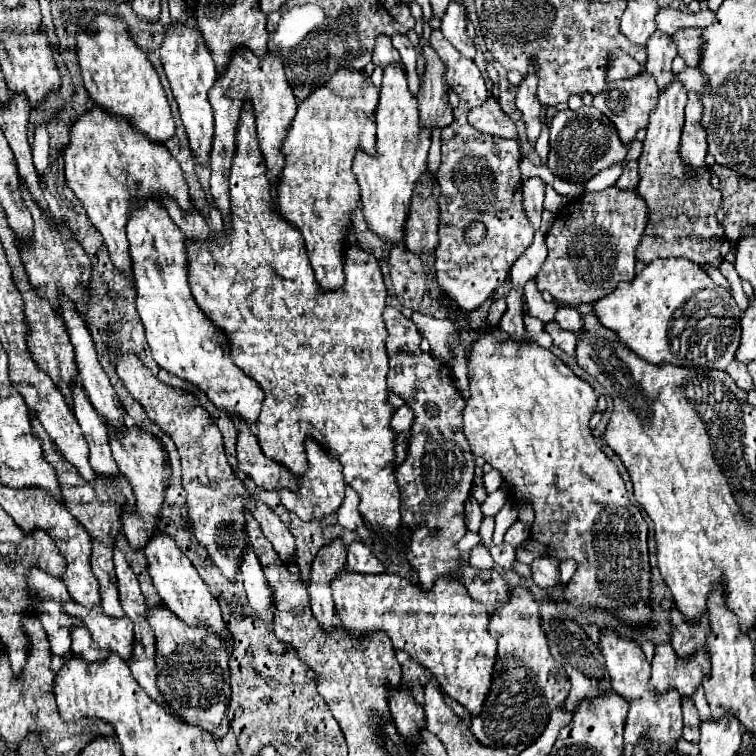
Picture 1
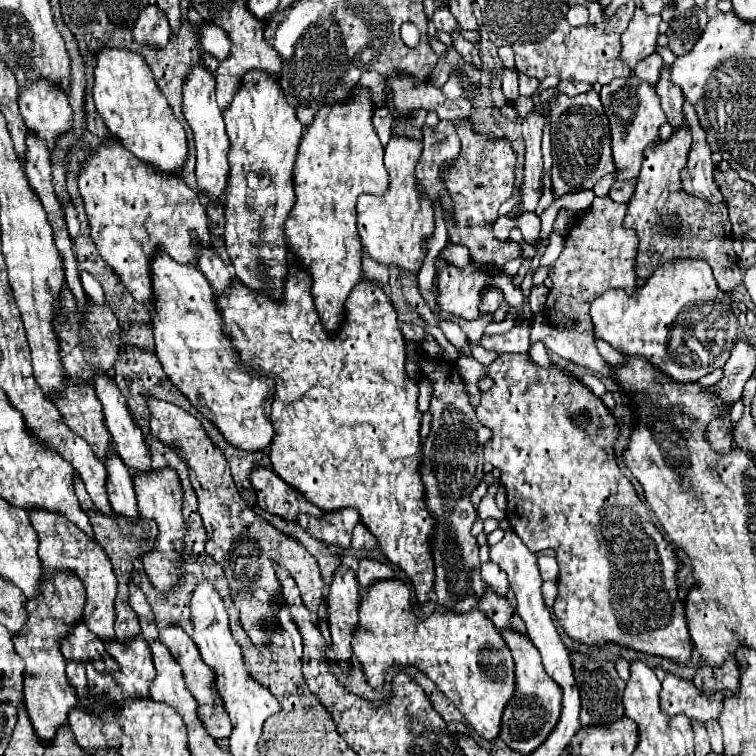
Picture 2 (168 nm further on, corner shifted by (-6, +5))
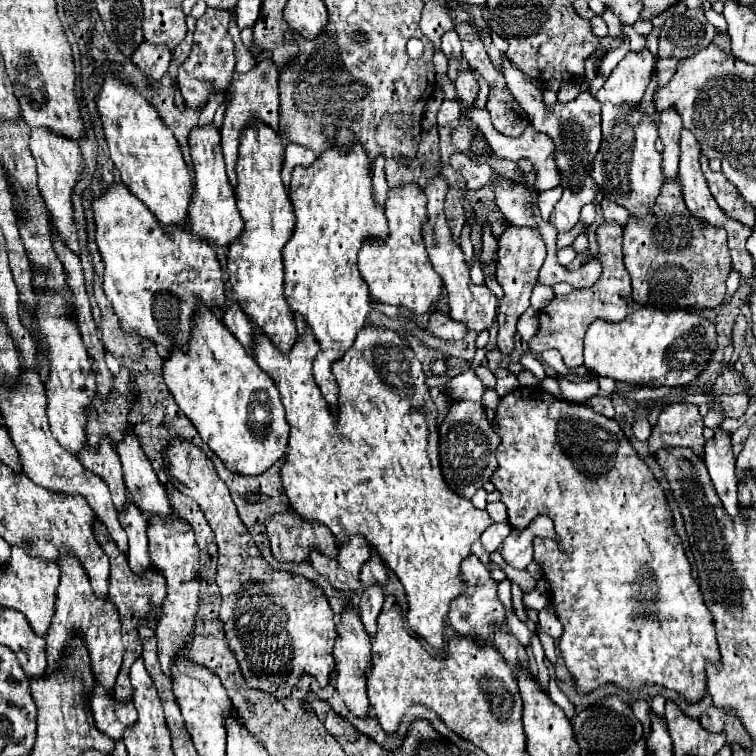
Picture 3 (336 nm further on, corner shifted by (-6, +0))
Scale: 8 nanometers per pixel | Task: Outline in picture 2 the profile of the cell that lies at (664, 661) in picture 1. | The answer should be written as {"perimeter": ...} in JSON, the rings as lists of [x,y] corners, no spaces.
{"perimeter":[[[667,674],[661,688],[661,712],[667,716],[685,714],[689,720],[707,724],[709,720],[719,718],[719,708],[723,708],[723,696],[713,698],[701,696],[691,680],[677,678]]]}

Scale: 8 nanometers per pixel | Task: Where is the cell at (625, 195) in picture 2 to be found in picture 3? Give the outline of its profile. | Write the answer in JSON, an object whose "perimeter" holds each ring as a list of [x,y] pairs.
{"perimeter":[[[603,199],[603,201],[601,201],[601,211],[603,211],[605,221],[617,221],[617,223],[621,223],[621,225],[627,223],[627,215],[629,215],[629,213],[627,213],[623,207],[619,207],[617,203],[613,203],[613,201]]]}

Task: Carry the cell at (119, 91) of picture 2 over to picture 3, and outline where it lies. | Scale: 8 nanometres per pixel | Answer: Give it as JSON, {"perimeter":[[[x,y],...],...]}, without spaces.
{"perimeter":[[[111,73],[105,77],[95,103],[121,181],[157,215],[161,223],[187,223],[187,205],[193,189],[191,175],[175,135],[163,123],[157,109],[139,93],[139,89],[135,89],[135,85],[113,77]]]}

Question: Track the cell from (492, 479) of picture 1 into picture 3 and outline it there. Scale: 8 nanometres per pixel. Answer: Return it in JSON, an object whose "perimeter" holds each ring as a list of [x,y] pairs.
{"perimeter":[[[365,325],[359,333],[357,333],[357,339],[353,343],[353,347],[333,363],[333,375],[337,379],[337,385],[339,385],[339,401],[337,401],[337,411],[331,409],[331,405],[325,401],[325,397],[321,395],[319,391],[319,385],[315,383],[313,379],[313,373],[311,373],[311,363],[315,359],[319,351],[319,343],[315,341],[313,333],[309,327],[305,327],[305,331],[297,337],[295,345],[291,347],[289,353],[283,353],[275,347],[273,341],[269,341],[269,337],[257,329],[257,337],[253,339],[253,357],[257,361],[257,365],[275,381],[275,385],[279,387],[279,393],[281,393],[281,403],[285,407],[285,419],[287,423],[291,425],[291,435],[289,435],[289,443],[287,443],[287,453],[285,453],[285,461],[283,461],[283,467],[281,467],[281,481],[283,481],[283,487],[285,487],[285,495],[289,499],[289,505],[305,519],[311,519],[311,521],[319,521],[323,525],[327,525],[331,529],[331,533],[335,535],[335,539],[339,543],[345,543],[349,541],[353,535],[361,533],[367,543],[379,553],[379,557],[385,561],[385,565],[399,577],[399,581],[403,583],[405,587],[405,593],[407,593],[407,603],[409,603],[409,611],[407,611],[407,623],[409,627],[419,635],[423,637],[433,649],[441,651],[443,649],[443,619],[447,617],[447,611],[449,611],[449,603],[457,597],[459,591],[463,591],[461,587],[461,581],[457,579],[459,575],[459,565],[463,561],[463,557],[467,557],[471,553],[471,545],[475,539],[479,539],[479,535],[493,523],[493,519],[487,515],[485,509],[477,509],[473,507],[473,503],[469,499],[463,499],[459,495],[453,495],[449,493],[447,485],[443,485],[443,477],[439,473],[439,435],[437,435],[437,407],[435,403],[431,401],[429,397],[429,389],[425,385],[425,373],[423,373],[423,367],[421,363],[415,359],[415,353],[411,351],[411,347],[407,347],[407,343],[399,337],[399,333],[391,331],[391,329],[385,329],[385,327],[373,327],[373,325]]]}

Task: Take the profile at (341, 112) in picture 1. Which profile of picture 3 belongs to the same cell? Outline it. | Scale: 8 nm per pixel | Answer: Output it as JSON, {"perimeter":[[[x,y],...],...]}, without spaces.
{"perimeter":[[[353,141],[351,145],[337,145],[331,143],[313,165],[307,167],[295,167],[291,185],[289,185],[289,197],[295,209],[295,231],[287,245],[283,247],[283,261],[285,261],[285,297],[287,303],[295,313],[299,313],[305,323],[313,329],[315,339],[321,345],[321,353],[313,361],[313,375],[315,381],[323,393],[323,397],[329,401],[331,407],[337,405],[337,383],[331,373],[331,363],[339,359],[355,341],[357,331],[365,325],[367,313],[369,313],[369,289],[357,269],[357,253],[361,249],[361,243],[367,239],[367,235],[387,235],[387,219],[385,209],[377,205],[373,199],[373,183],[371,183],[371,161],[367,157],[365,147],[359,141]]]}

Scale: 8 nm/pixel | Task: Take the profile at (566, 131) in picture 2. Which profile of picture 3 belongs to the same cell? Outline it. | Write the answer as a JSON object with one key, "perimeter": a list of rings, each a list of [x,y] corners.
{"perimeter":[[[507,59],[503,63],[503,75],[507,79],[507,87],[511,89],[513,97],[519,101],[519,105],[529,115],[531,125],[537,131],[547,133],[555,143],[555,165],[561,173],[561,187],[563,197],[555,205],[551,213],[551,225],[557,229],[557,233],[569,231],[579,221],[579,211],[583,205],[593,203],[599,195],[599,187],[591,177],[591,165],[601,145],[601,103],[589,93],[579,93],[577,99],[569,103],[557,103],[555,109],[547,109],[543,103],[543,95],[539,91],[539,83],[535,79],[525,77],[517,67],[513,67]]]}

